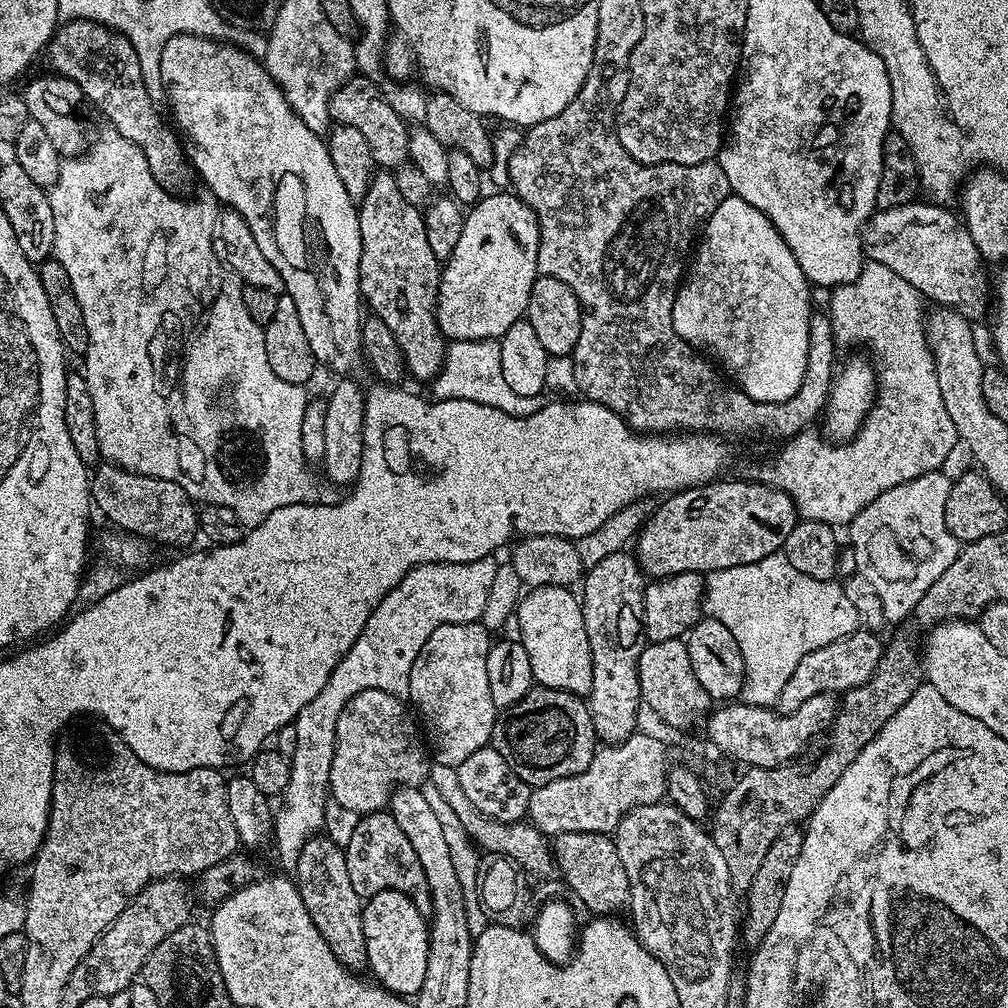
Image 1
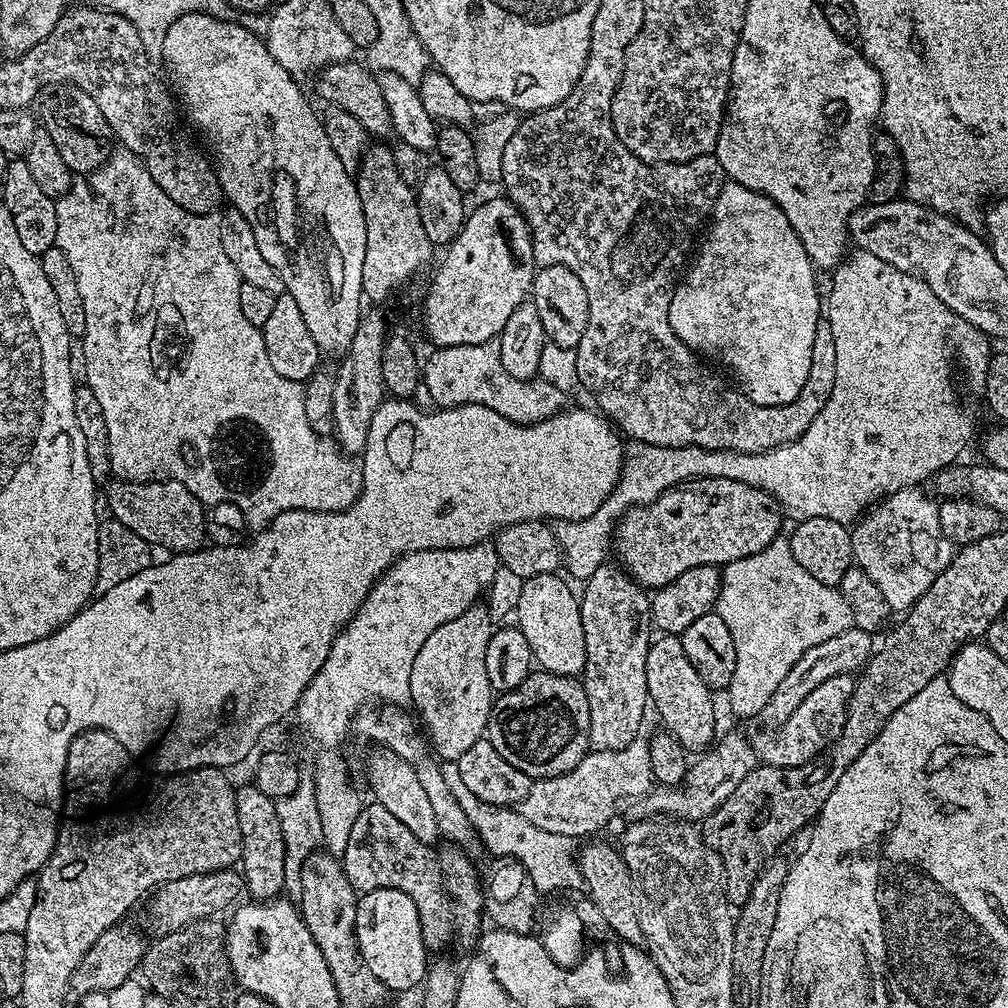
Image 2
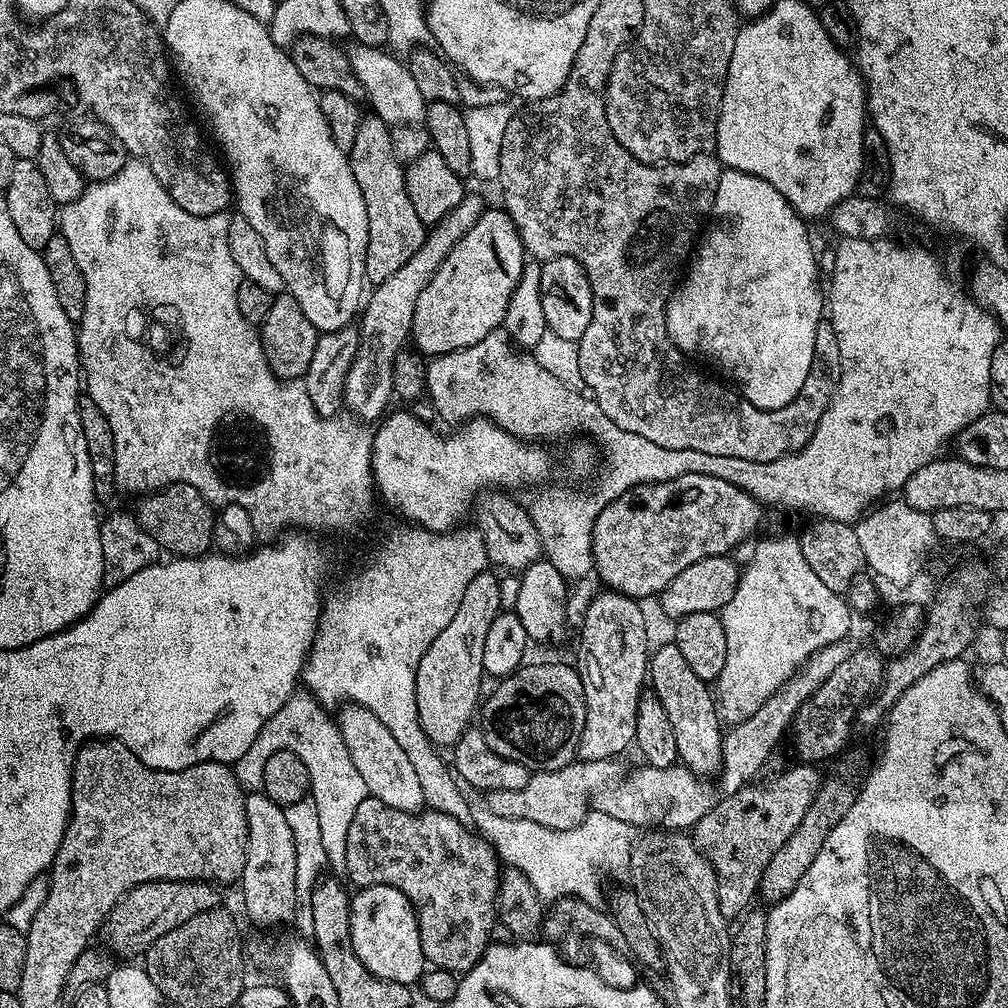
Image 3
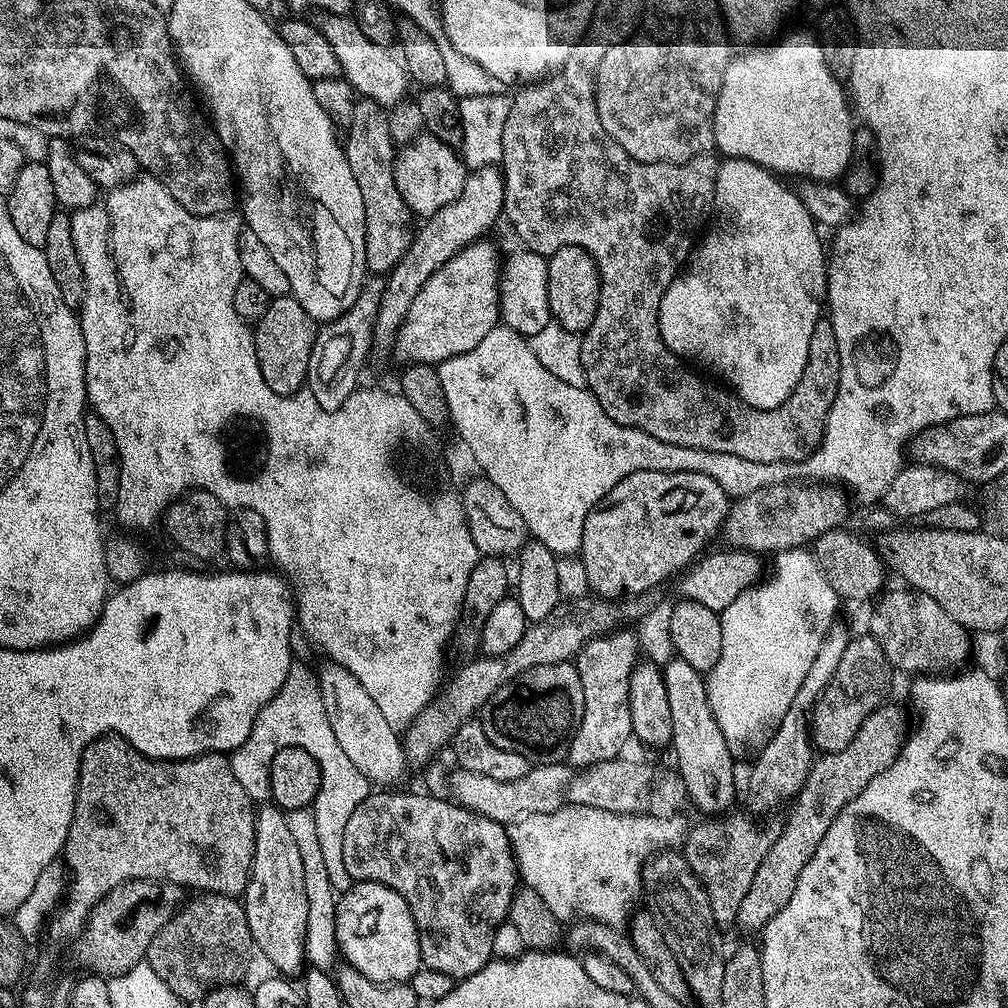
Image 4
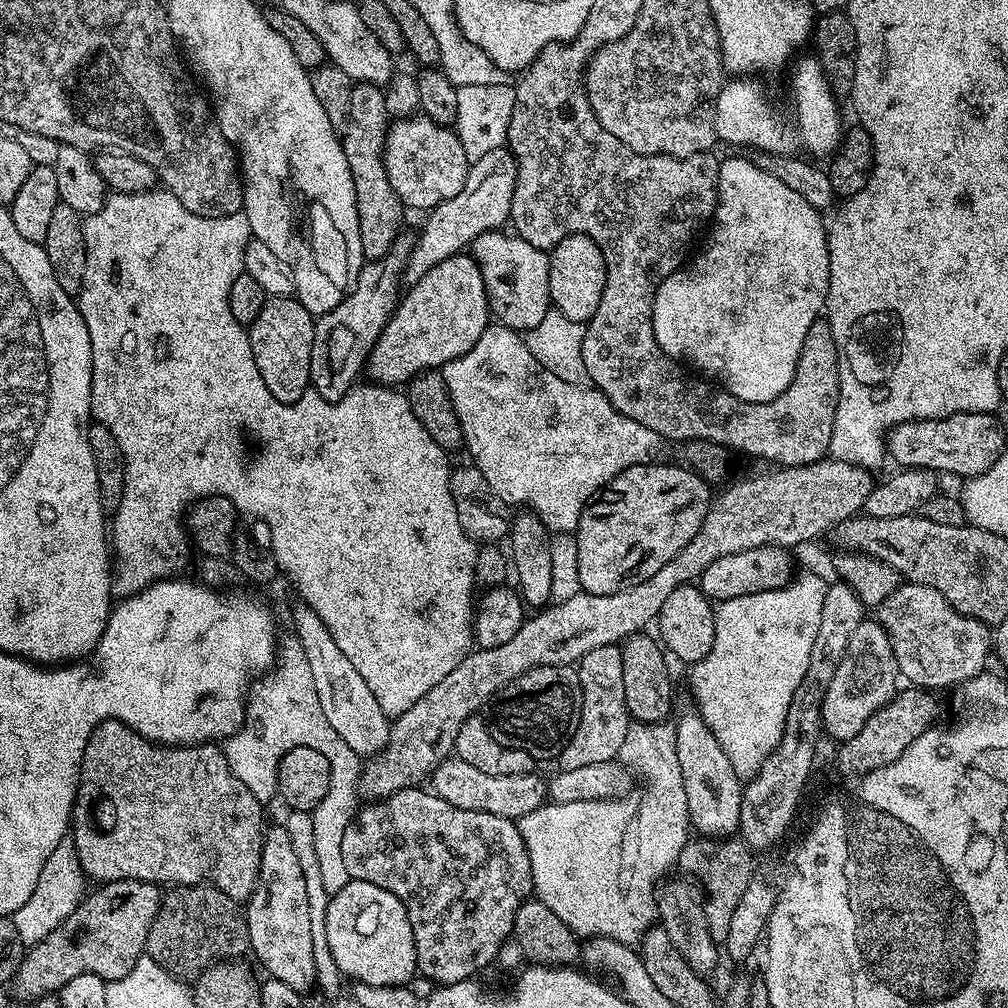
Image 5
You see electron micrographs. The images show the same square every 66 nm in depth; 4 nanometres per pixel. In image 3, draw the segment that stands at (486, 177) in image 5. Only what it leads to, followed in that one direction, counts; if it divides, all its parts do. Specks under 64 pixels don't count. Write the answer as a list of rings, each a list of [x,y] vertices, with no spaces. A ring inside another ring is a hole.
[[[472,194],[465,195],[464,200],[458,202],[458,206],[446,214],[446,218],[442,218],[427,229],[422,246],[418,246],[418,250],[412,255],[410,262],[406,262],[406,266],[394,270],[394,274],[390,274],[390,278],[386,278],[371,289],[372,297],[370,297],[370,292],[358,316],[360,341],[354,362],[346,374],[344,408],[352,411],[353,417],[360,416],[356,418],[374,422],[389,407],[389,405],[387,406],[388,399],[393,399],[394,396],[392,391],[394,358],[409,343],[418,294],[422,294],[422,290],[426,290],[430,278],[436,273],[438,266],[442,266],[446,254],[450,254],[450,250],[454,250],[458,238],[462,238],[462,234],[466,234],[466,230],[470,230],[470,226],[474,226],[481,211],[482,203],[480,204],[479,198]]]

